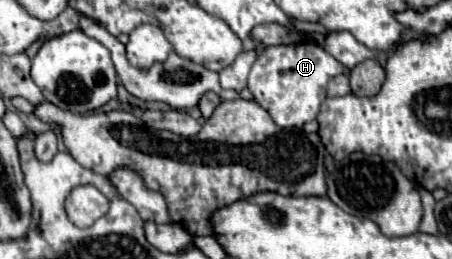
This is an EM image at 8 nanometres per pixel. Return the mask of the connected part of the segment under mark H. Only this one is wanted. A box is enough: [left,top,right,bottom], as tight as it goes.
[248,41,348,129]

